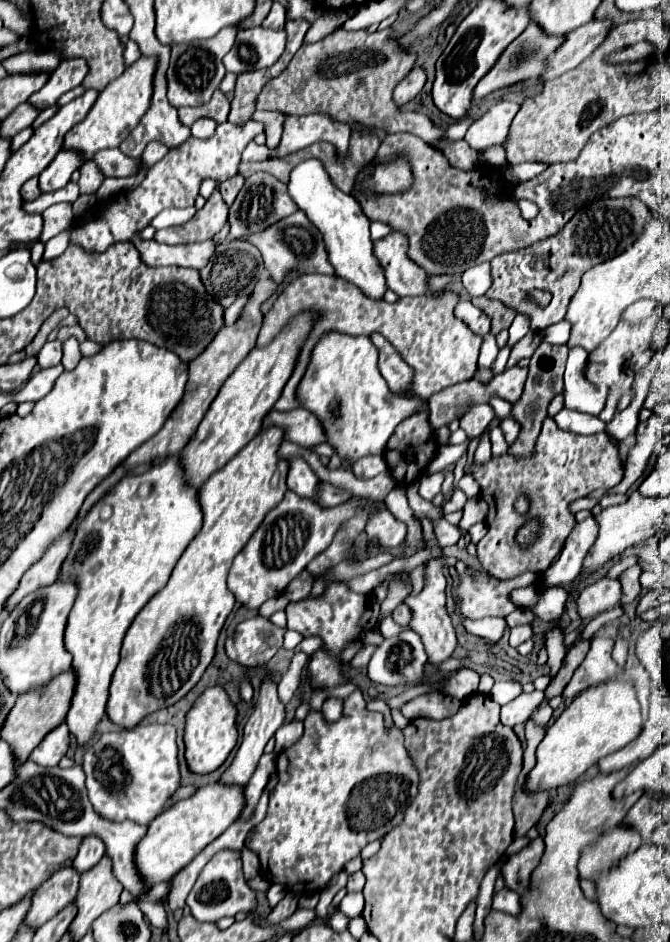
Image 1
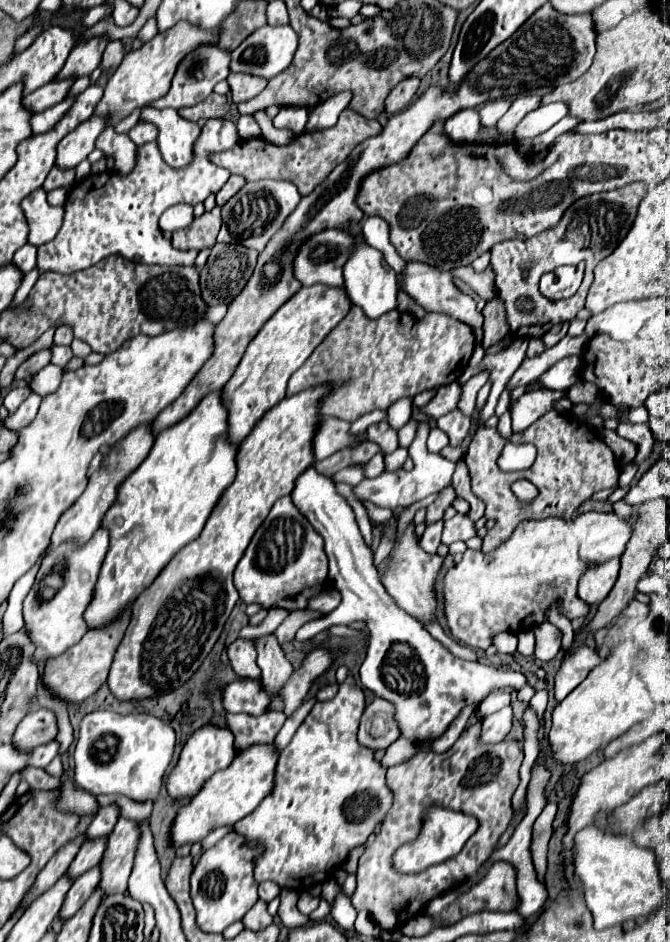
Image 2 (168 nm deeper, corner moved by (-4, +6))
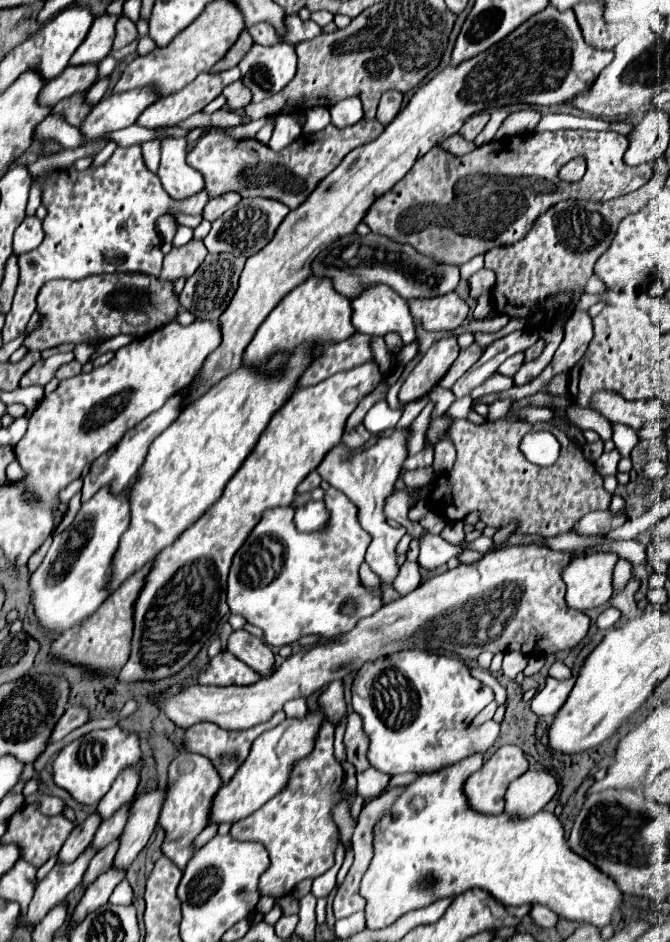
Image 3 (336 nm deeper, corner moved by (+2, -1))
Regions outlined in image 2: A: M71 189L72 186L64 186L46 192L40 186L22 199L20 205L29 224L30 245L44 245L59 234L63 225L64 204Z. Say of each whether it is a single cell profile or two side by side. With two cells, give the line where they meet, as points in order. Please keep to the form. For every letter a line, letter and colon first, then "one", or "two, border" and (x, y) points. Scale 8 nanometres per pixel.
A: two, border (48, 192), (47, 200), (51, 204), (63, 205)

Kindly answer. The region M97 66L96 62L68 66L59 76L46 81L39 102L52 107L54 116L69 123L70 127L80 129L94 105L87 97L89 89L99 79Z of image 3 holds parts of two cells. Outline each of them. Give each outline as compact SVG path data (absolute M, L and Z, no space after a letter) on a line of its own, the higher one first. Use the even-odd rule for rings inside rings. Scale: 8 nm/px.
M99 64L70 65L65 68L59 76L46 81L43 91L40 93L39 102L41 105L54 107L62 97L71 96L76 92L91 89L93 83L98 80L97 72Z
M88 90L76 92L71 96L62 97L61 101L52 107L54 116L69 123L70 127L80 129L88 119L93 107L93 102L87 101Z

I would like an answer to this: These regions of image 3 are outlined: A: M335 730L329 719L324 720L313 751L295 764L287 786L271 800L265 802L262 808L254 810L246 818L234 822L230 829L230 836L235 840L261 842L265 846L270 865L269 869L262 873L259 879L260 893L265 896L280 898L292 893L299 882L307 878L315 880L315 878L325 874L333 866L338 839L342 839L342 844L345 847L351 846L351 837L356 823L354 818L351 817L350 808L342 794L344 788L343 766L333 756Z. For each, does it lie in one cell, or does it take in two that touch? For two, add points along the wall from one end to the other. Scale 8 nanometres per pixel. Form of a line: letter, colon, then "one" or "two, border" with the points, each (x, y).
A: two, border (343, 800), (340, 799), (330, 809), (330, 816), (338, 829), (340, 838)

